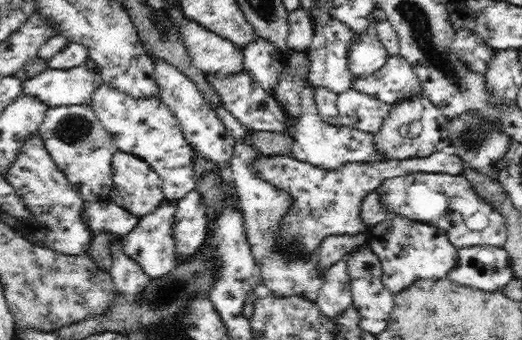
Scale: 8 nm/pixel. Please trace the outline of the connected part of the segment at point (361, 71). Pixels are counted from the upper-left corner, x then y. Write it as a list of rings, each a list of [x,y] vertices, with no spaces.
[[[366,32],[356,35],[350,43],[347,54],[349,70],[357,78],[370,77],[385,64],[389,57],[380,39]]]

